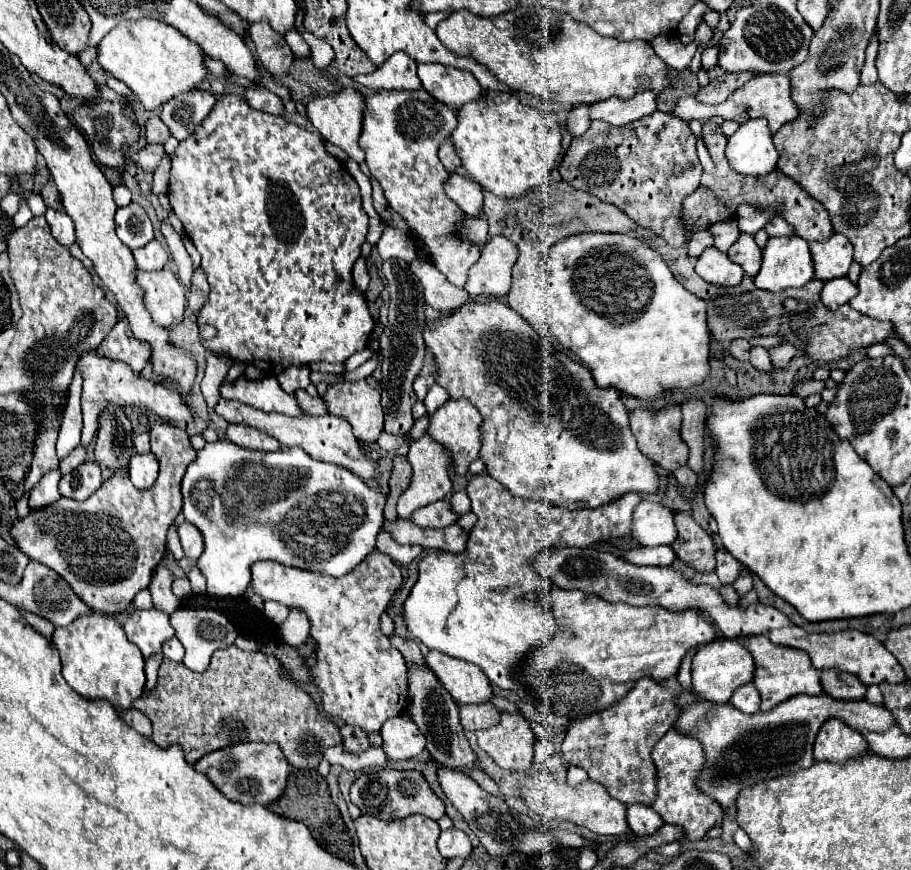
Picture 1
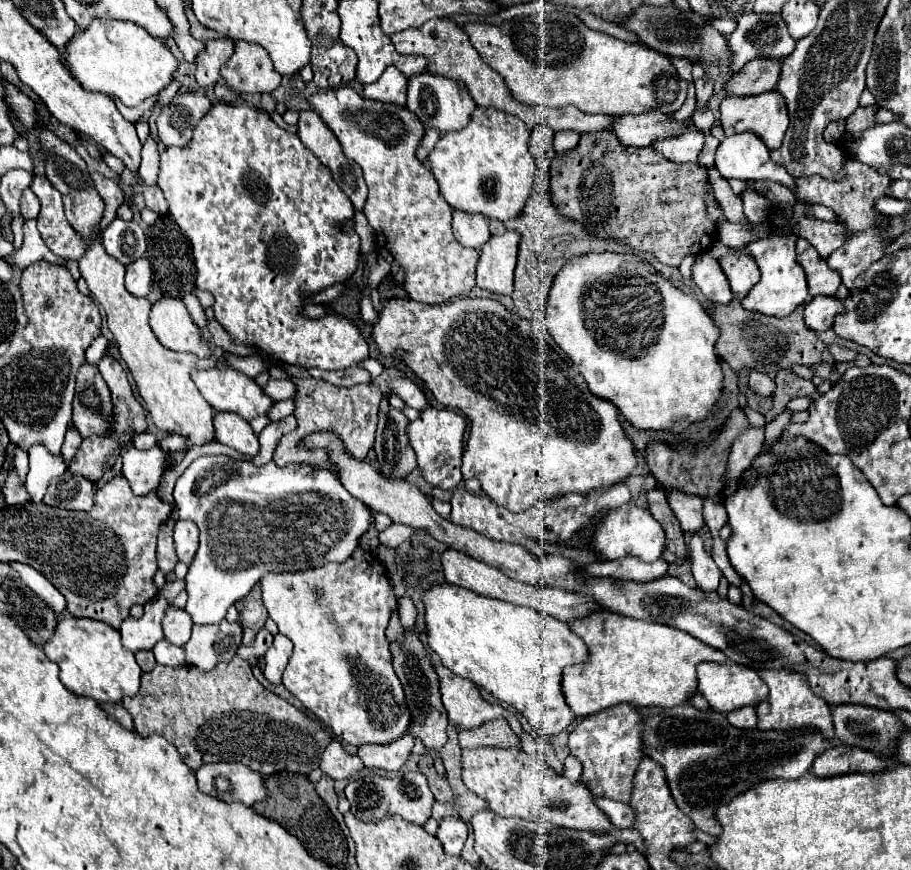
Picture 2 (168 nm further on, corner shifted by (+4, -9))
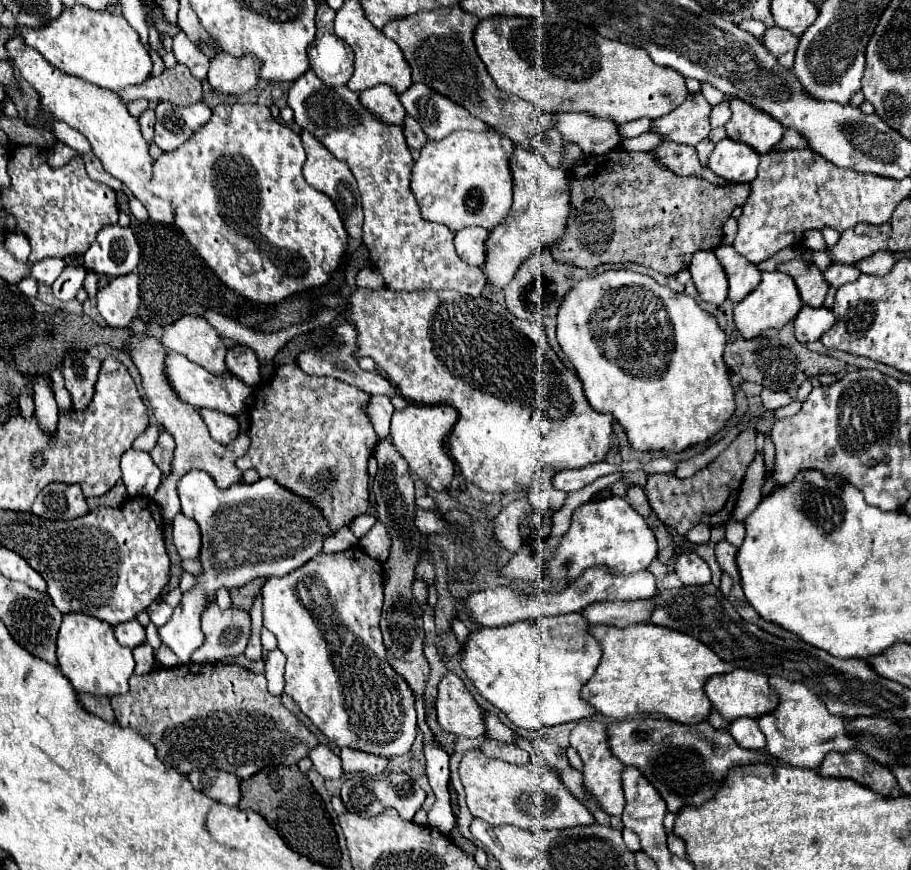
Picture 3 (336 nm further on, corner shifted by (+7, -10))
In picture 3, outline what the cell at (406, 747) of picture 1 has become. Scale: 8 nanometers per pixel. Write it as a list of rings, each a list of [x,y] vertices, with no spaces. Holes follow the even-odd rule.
[[[341,748],[339,754],[343,762],[343,772],[369,772],[369,774],[381,774],[387,766],[387,758],[367,754],[367,752],[355,752],[351,748]]]

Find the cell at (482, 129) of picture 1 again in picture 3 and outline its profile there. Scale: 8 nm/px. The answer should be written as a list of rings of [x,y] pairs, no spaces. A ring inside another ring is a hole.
[[[459,130],[439,142],[427,142],[411,170],[411,192],[427,222],[443,224],[451,232],[467,226],[495,228],[509,214],[513,202],[513,182],[509,156],[513,142],[495,130]]]

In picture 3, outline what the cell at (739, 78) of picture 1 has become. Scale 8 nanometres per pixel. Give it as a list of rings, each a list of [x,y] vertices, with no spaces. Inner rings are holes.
[[[773,26],[767,30],[763,44],[767,46],[769,52],[773,52],[779,60],[781,66],[789,68],[793,66],[793,58],[795,58],[795,46],[799,44],[799,36],[791,34],[789,30],[783,30],[779,26]]]

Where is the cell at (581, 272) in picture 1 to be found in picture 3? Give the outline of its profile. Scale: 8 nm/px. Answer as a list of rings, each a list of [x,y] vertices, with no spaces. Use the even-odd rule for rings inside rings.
[[[609,270],[575,282],[559,308],[557,340],[575,366],[591,408],[613,414],[635,450],[679,454],[713,438],[735,414],[733,386],[723,362],[725,332],[691,296],[659,286],[647,274]]]

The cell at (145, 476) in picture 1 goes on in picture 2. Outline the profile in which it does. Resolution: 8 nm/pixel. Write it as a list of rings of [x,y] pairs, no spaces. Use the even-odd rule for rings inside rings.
[[[130,447],[122,455],[122,475],[128,479],[134,495],[146,495],[152,491],[168,467],[170,459],[160,447],[152,447],[148,451]]]

